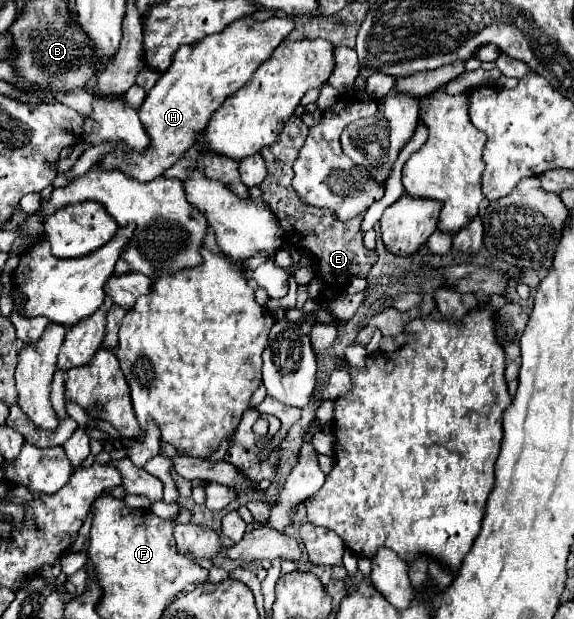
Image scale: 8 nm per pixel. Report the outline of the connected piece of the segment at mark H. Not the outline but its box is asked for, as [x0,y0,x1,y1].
[99,18,295,182]

